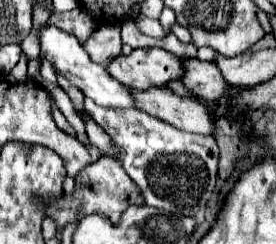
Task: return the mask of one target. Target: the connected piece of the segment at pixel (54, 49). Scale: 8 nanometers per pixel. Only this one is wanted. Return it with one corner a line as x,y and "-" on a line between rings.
44,25
40,29
40,45
42,45
42,59
48,59
64,77
68,77
68,81
72,81
88,99
92,99
96,105
100,107
116,107
116,109
130,109
136,107
134,105
134,97
130,95
130,91
120,85
108,71
104,65
96,65
94,61
88,61
88,53
84,51
84,47
78,43
78,39
70,33
64,33
56,27
48,27

